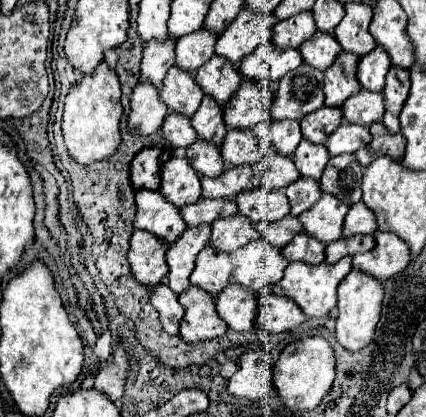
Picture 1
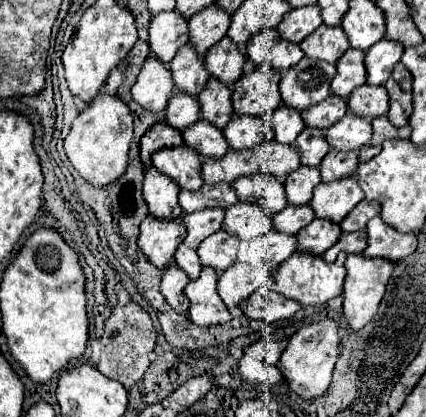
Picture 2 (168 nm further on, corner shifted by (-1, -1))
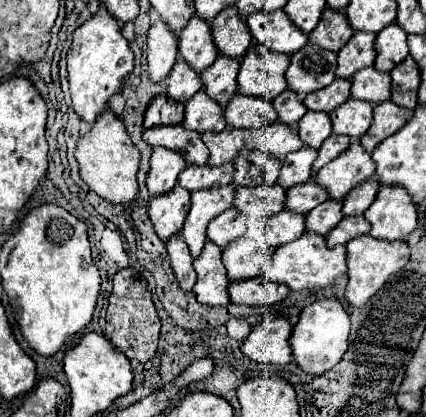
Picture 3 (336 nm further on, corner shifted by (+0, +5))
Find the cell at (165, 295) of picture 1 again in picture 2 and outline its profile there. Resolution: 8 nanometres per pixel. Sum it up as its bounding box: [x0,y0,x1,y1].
[160,265,188,313]

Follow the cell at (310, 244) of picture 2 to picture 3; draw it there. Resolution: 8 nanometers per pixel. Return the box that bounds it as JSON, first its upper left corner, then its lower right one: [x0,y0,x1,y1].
[307,199,343,235]

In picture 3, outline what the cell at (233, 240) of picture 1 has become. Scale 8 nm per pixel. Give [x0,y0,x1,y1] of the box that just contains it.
[235,185,287,217]

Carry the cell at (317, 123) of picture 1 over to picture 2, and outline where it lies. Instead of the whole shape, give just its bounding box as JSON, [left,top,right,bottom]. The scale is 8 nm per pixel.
[302,95,348,131]

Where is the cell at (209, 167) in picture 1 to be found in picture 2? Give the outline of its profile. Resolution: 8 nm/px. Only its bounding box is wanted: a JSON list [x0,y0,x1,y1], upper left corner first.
[182,119,228,159]

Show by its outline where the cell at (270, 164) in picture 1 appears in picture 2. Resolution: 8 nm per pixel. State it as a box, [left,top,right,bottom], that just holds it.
[254,139,300,181]

